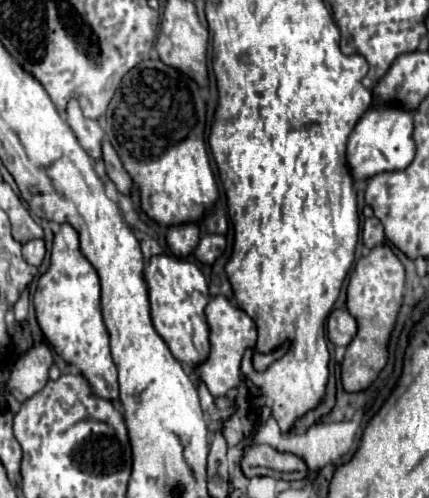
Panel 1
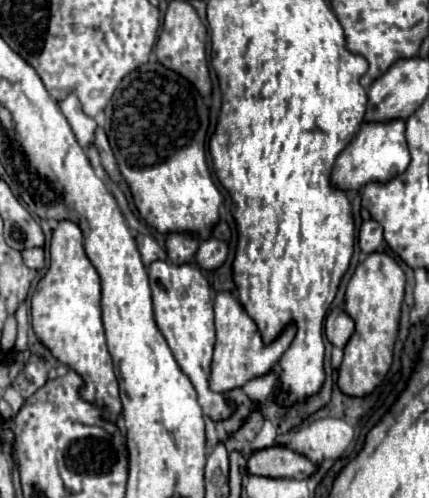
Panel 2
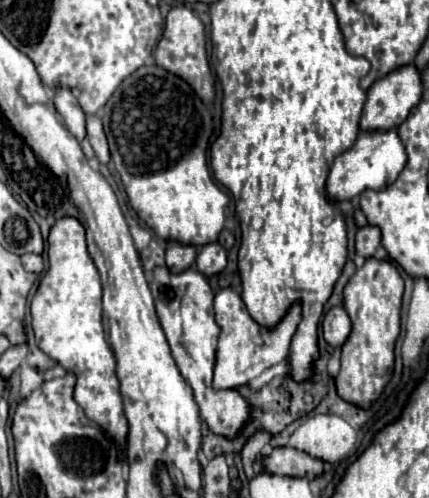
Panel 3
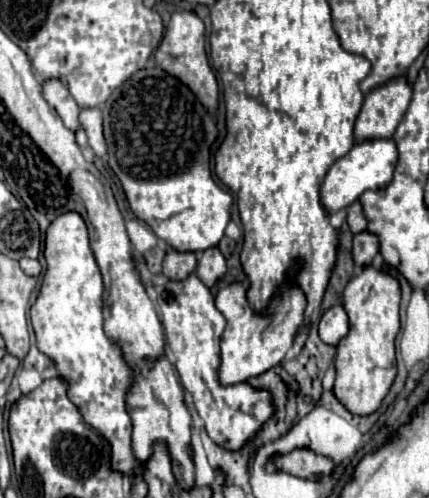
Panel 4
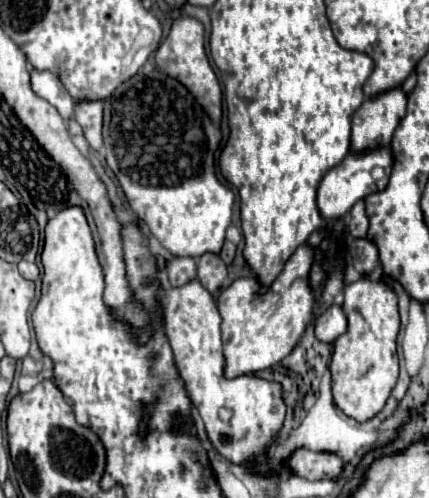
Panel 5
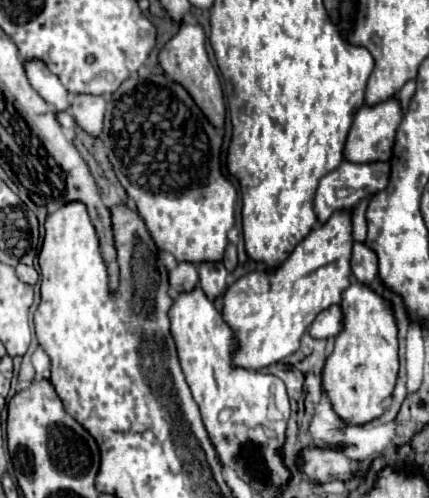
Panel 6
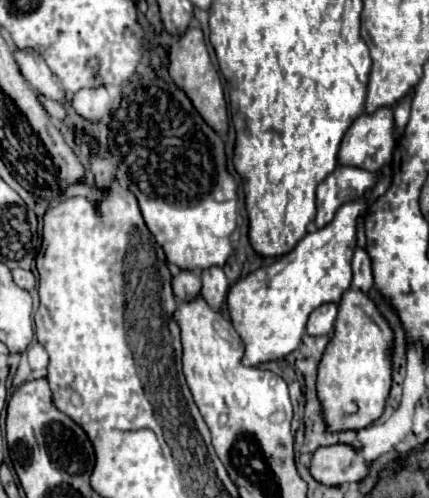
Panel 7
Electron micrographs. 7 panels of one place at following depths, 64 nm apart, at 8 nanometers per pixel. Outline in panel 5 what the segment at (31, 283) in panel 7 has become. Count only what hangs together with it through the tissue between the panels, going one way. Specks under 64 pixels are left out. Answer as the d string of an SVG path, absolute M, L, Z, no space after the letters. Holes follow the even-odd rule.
M26 260L18 262L18 270L20 270L20 274L22 274L24 278L28 278L28 280L36 280L38 274L40 274L38 266L36 266L34 262L26 262Z

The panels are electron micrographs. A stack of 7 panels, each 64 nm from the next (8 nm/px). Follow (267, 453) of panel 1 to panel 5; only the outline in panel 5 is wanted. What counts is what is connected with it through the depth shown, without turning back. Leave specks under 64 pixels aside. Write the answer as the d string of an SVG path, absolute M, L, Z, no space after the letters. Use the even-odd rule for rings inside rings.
M306 448L294 450L294 456L288 460L292 472L308 480L334 480L342 472L344 462L328 452L312 452Z

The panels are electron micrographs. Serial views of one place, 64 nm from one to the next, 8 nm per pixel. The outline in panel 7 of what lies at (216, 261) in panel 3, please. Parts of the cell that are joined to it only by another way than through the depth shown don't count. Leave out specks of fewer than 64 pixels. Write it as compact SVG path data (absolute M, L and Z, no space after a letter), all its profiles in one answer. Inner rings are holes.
M212 266L202 270L202 296L212 306L212 310L218 310L228 294L228 278L220 266Z

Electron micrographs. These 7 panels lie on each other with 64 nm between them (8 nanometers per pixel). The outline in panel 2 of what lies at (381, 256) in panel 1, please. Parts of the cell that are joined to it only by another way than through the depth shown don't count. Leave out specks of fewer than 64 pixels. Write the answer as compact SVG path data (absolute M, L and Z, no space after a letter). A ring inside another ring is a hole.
M372 252L372 254L368 254L368 258L364 262L360 262L356 266L356 270L348 282L348 288L346 288L346 312L356 322L356 330L344 348L344 360L338 370L338 386L344 394L366 396L384 380L384 376L392 364L392 348L394 348L394 340L398 334L402 298L404 298L404 272L390 254Z

